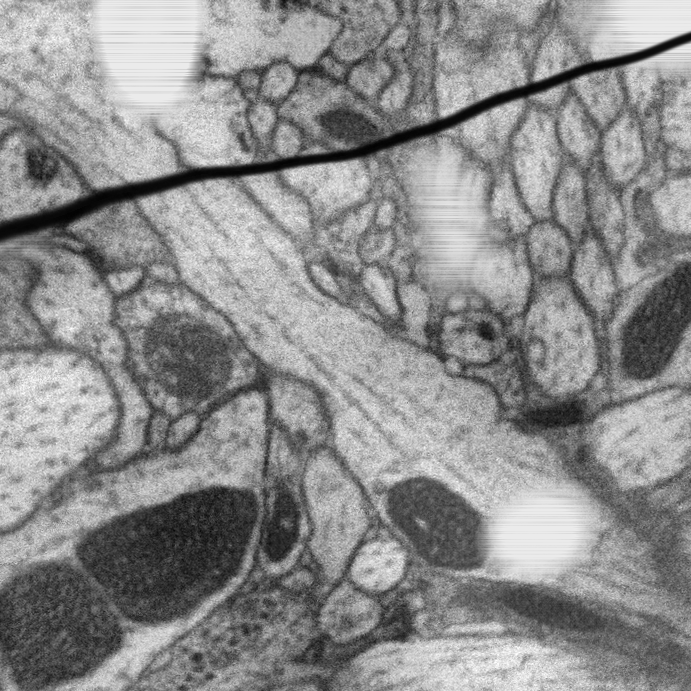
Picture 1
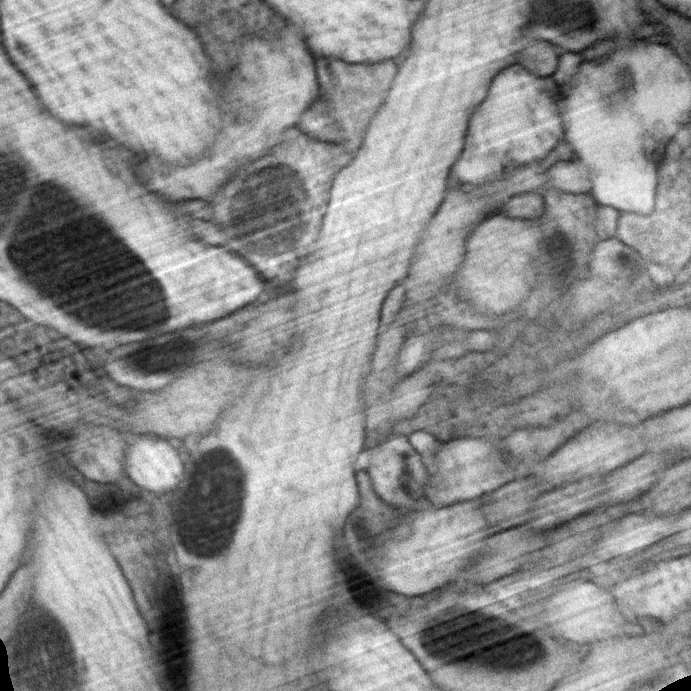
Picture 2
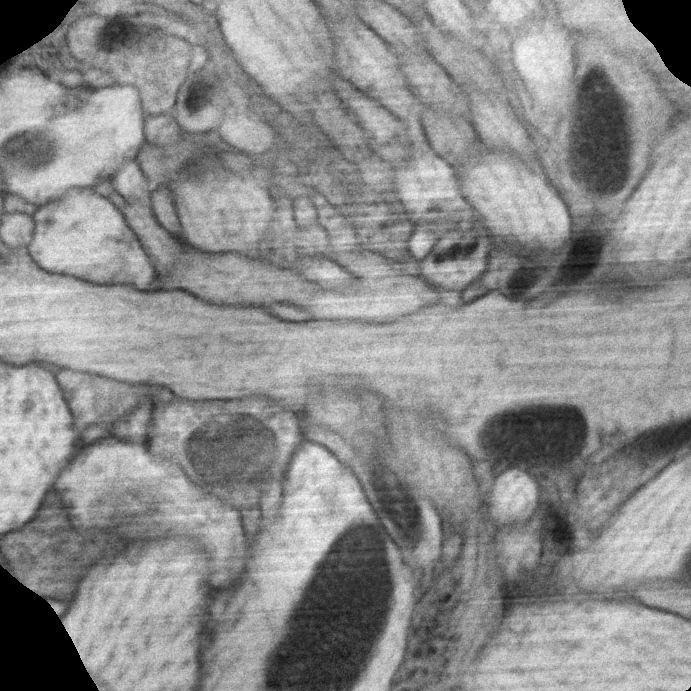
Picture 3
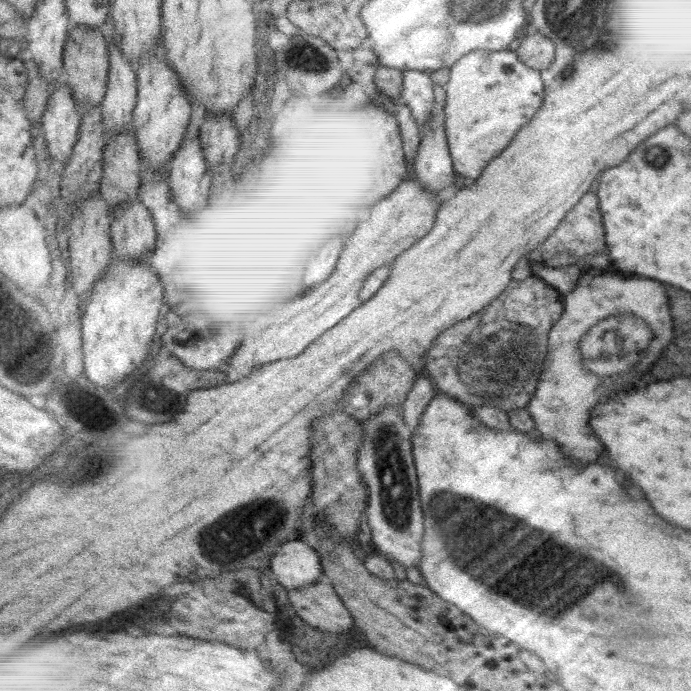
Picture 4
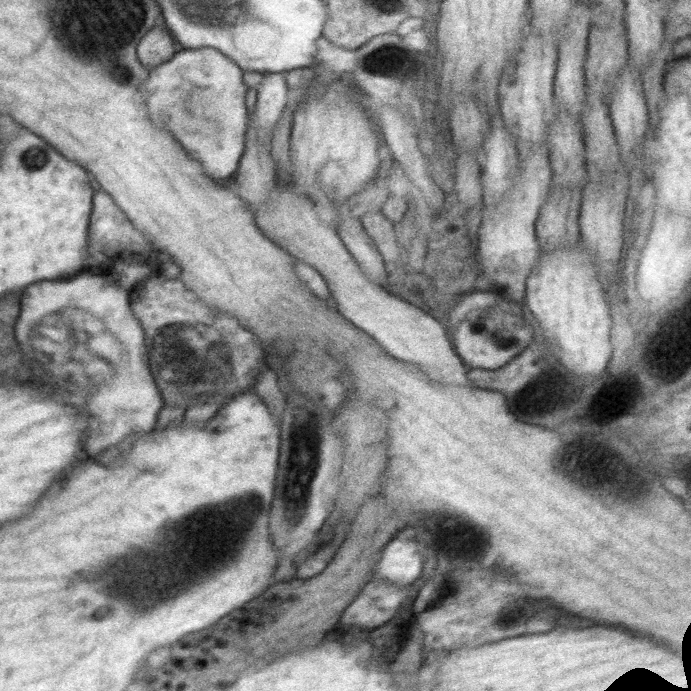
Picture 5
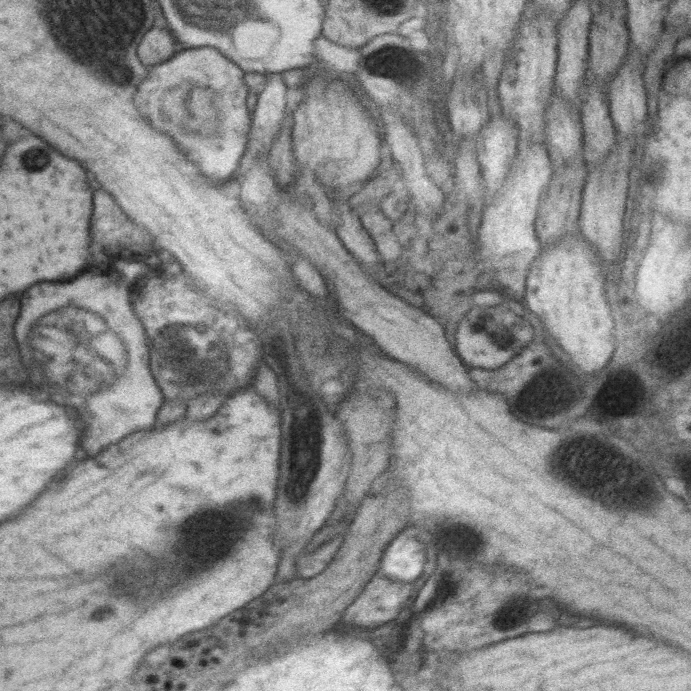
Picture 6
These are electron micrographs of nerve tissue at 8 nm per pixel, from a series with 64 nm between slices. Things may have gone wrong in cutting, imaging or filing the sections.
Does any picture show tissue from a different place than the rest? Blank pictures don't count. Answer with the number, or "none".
none

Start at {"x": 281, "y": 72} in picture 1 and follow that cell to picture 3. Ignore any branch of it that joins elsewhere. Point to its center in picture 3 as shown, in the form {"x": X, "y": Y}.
{"x": 129, "y": 182}

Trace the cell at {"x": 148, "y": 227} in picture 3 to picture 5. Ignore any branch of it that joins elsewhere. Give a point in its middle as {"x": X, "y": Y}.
{"x": 256, "y": 178}

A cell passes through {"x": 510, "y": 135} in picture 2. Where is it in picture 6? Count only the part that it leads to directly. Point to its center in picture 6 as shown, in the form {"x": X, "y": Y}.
{"x": 197, "y": 99}

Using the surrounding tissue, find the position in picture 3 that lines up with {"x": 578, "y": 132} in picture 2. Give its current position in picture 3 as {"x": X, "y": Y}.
{"x": 79, "y": 176}

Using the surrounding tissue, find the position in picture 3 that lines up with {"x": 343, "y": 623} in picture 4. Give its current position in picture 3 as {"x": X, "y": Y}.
{"x": 514, "y": 566}

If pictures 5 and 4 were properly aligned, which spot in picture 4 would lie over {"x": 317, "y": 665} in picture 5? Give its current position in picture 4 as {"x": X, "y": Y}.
{"x": 373, "y": 665}

